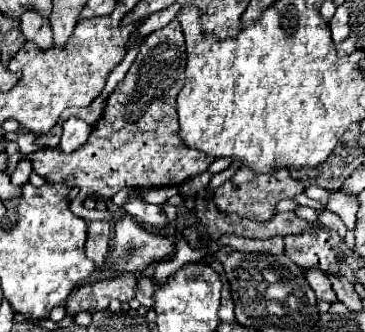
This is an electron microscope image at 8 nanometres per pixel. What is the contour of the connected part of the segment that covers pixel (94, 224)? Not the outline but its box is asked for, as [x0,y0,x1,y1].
[85,221,111,267]

